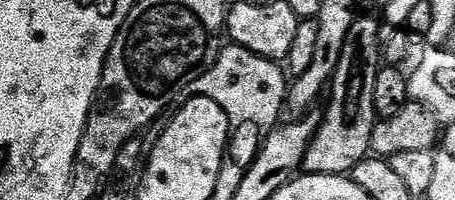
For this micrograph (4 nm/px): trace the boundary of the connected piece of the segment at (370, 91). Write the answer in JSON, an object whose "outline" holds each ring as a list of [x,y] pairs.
{"outline":[[[354,16],[351,23],[351,31],[347,31],[347,39],[343,39],[343,55],[339,55],[339,63],[333,72],[333,80],[327,86],[327,101],[329,106],[325,109],[325,118],[320,118],[317,130],[309,141],[305,152],[305,164],[303,166],[306,174],[331,175],[332,177],[344,177],[352,174],[353,168],[363,158],[371,153],[371,131],[377,124],[379,118],[375,111],[373,95],[375,93],[375,75],[379,68],[379,41],[383,25],[380,20],[373,17]]]}

